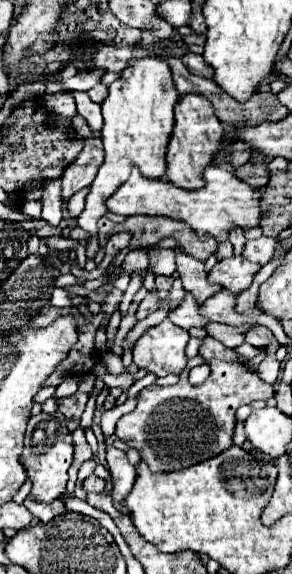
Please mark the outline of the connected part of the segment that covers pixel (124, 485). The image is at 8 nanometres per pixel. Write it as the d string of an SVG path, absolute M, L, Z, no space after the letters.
M107 446L107 466L111 472L111 480L113 480L113 492L111 492L113 506L119 512L129 514L123 500L125 500L125 494L129 494L129 490L135 484L135 466L131 466L127 456L115 446Z

